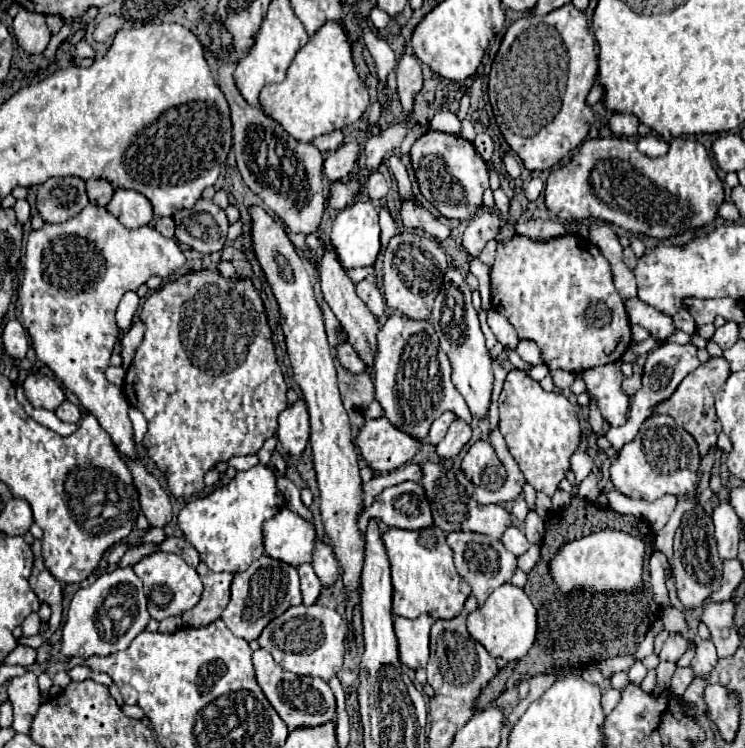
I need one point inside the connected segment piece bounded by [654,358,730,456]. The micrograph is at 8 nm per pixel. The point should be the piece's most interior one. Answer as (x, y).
(692, 406)

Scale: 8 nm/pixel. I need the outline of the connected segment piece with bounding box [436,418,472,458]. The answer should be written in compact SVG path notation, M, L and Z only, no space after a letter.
M456 418L450 428L448 428L448 434L446 438L436 446L436 452L440 458L452 458L456 456L470 440L472 436L472 428L468 422L464 422L462 418Z

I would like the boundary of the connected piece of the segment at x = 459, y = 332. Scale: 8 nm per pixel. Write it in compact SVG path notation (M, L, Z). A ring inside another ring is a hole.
M450 266L444 274L440 294L436 296L436 302L432 308L430 324L438 332L440 348L448 354L448 358L452 362L452 382L454 382L456 390L464 396L464 400L466 400L466 404L474 416L478 416L478 418L486 416L488 406L490 406L492 380L494 380L492 360L490 360L488 348L484 344L484 334L480 330L478 314L472 306L472 296L470 296L470 288L466 284L466 278L454 266Z

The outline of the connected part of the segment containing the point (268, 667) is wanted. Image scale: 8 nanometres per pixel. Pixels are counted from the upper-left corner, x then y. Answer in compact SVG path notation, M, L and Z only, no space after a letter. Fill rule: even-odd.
M262 648L254 652L252 660L256 668L256 680L262 692L266 694L268 702L278 712L278 716L284 720L290 732L298 728L316 728L328 722L336 724L336 698L334 698L332 688L324 680L310 680L304 676L294 676L292 672L286 672L278 662L274 662L270 652Z

